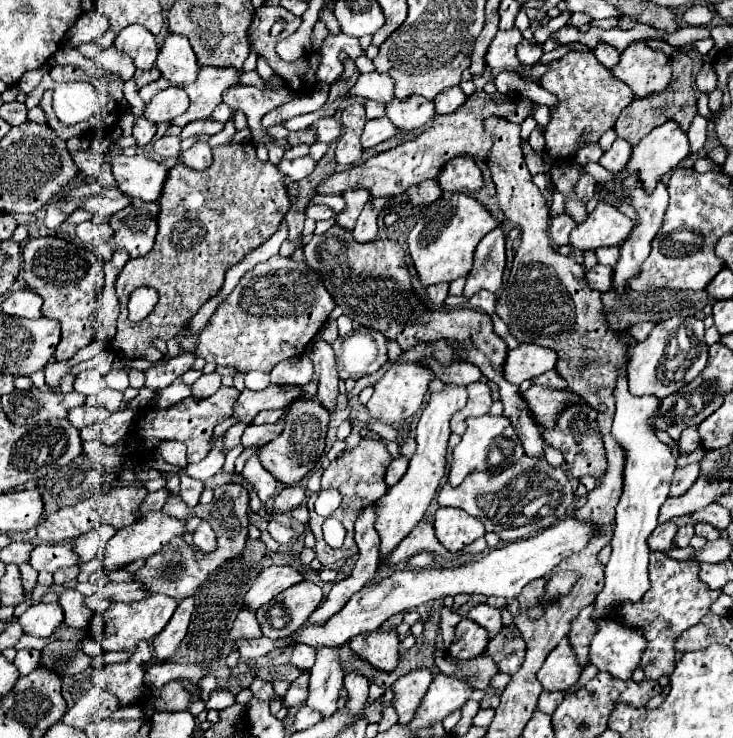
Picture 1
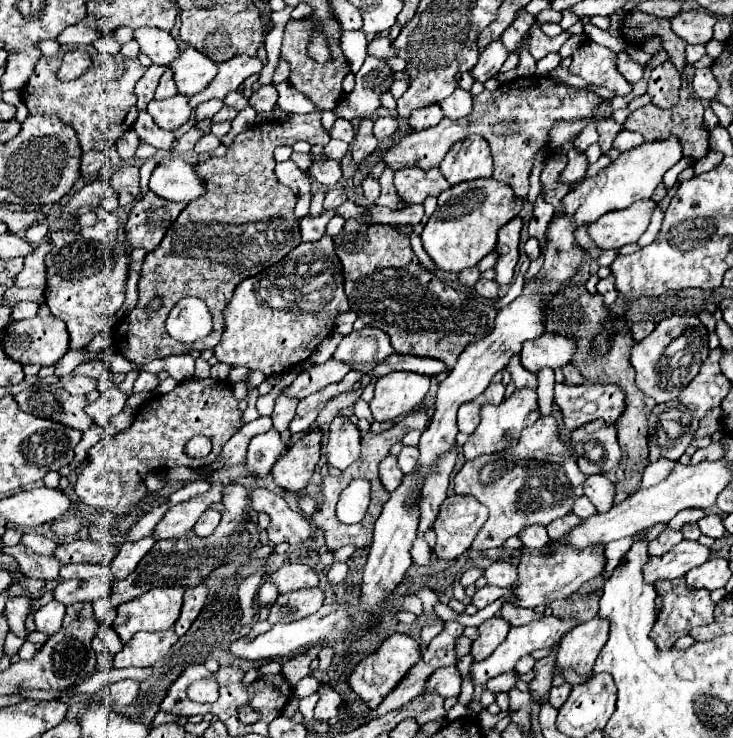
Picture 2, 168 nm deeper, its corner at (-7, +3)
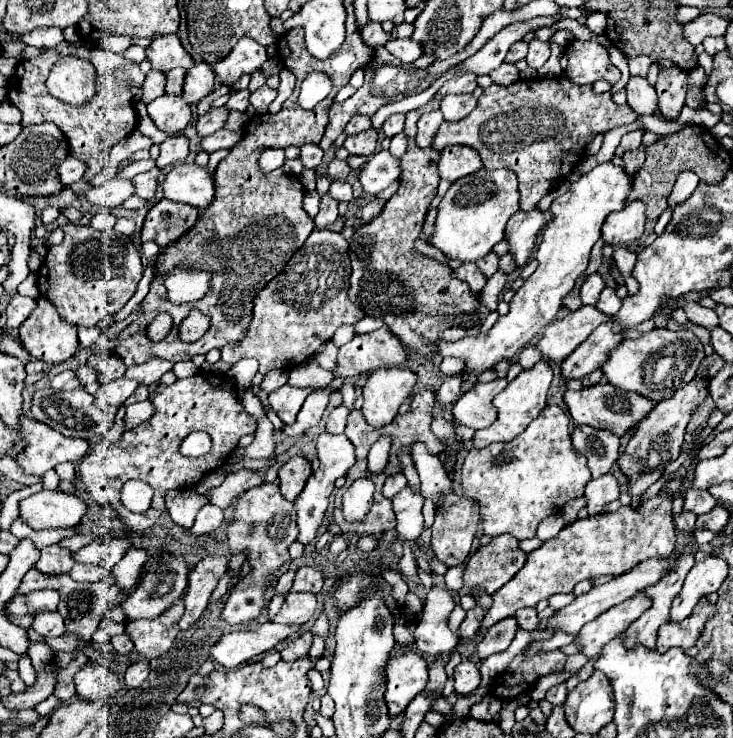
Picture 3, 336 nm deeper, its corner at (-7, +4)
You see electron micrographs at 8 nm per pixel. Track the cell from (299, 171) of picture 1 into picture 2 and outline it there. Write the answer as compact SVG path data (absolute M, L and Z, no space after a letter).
M330 159L330 161L326 161L326 163L314 163L314 165L310 167L310 175L312 175L318 183L322 183L322 185L334 185L334 183L338 183L338 179L342 177L340 163L334 161L334 159Z

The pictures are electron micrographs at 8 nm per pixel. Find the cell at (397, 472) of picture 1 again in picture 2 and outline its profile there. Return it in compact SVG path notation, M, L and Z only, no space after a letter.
M388 455L380 461L380 481L386 491L394 491L402 483L402 471L396 465L396 457Z

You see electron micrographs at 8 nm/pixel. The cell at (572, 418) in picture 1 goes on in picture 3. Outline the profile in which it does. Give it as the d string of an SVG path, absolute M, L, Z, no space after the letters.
M578 426L572 434L574 448L586 456L592 478L604 476L618 460L618 436L610 430Z

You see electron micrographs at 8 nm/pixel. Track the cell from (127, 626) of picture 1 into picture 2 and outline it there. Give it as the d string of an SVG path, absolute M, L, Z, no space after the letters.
M154 587L118 607L114 629L122 643L138 631L164 631L180 615L184 587Z

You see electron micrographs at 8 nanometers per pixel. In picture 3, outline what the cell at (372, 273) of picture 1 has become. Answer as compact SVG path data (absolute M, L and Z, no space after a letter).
M432 98L426 106L416 108L406 114L406 140L408 150L400 158L400 188L398 192L386 202L384 210L372 222L354 230L350 240L350 262L352 262L352 276L350 276L350 290L348 298L356 302L364 310L366 316L382 318L390 332L412 352L432 358L436 356L436 342L440 340L460 340L462 330L476 334L482 328L484 316L472 316L462 324L462 314L488 314L486 306L478 302L478 296L472 294L470 286L456 276L452 276L452 268L438 260L422 256L414 248L414 240L422 232L424 214L428 204L436 196L436 188L440 182L438 176L438 158L440 152L416 146L416 122L424 112L436 110L440 104L438 98Z

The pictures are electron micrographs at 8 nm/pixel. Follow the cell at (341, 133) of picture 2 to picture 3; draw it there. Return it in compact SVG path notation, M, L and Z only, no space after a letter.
M354 116L354 118L346 124L344 134L346 134L346 136L352 136L352 134L360 134L360 132L364 132L364 130L368 130L368 128L370 128L370 118L368 118L368 116Z

